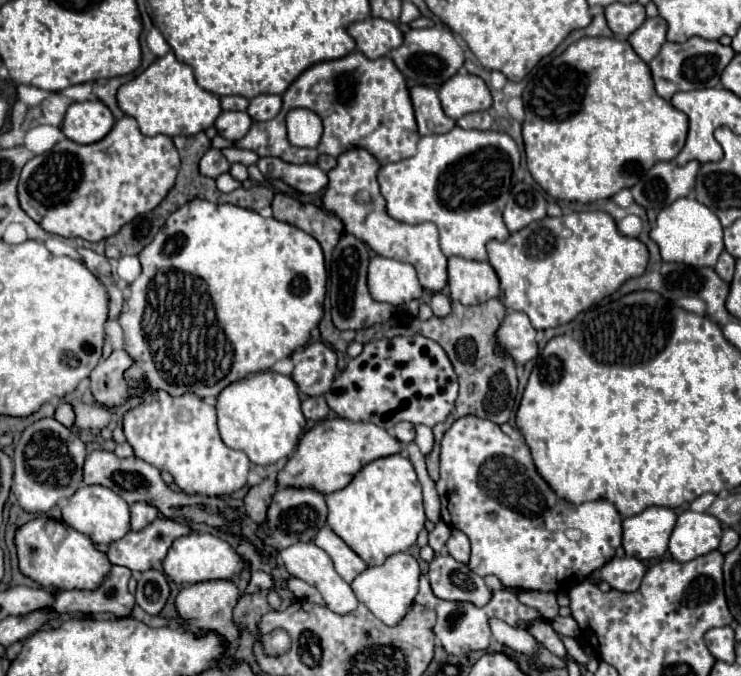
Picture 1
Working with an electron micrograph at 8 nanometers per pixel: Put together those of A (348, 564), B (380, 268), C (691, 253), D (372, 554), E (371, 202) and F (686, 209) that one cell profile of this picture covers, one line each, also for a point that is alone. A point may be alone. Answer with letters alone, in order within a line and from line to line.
A
B
C F
D
E

